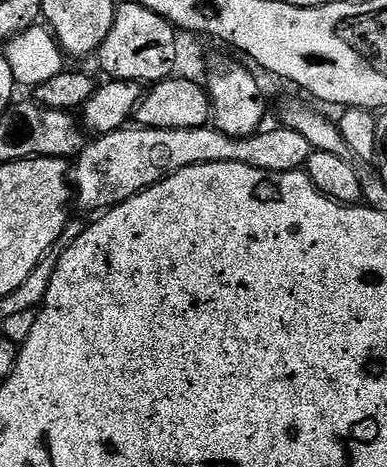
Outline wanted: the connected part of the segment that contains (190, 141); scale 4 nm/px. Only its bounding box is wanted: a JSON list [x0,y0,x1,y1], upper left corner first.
[74,125,313,212]

